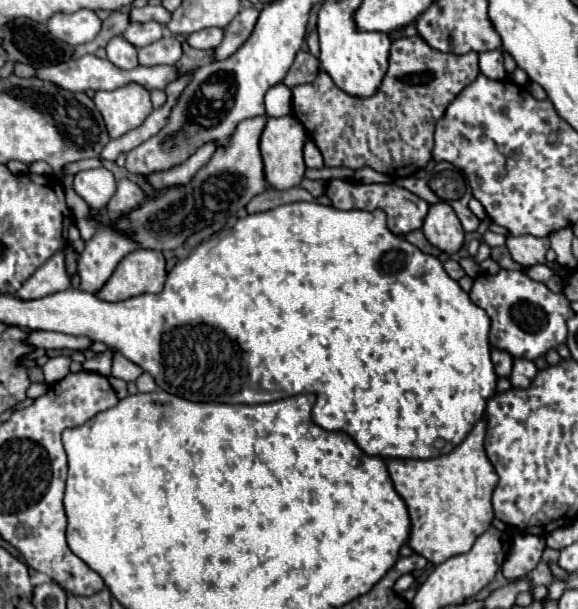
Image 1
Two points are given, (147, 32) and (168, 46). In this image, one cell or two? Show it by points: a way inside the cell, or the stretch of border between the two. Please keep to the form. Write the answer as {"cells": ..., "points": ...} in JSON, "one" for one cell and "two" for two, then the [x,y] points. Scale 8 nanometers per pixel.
{"cells":"two","points":[[138,48],[151,45],[151,43],[155,43],[155,41],[162,39],[166,34]]}

